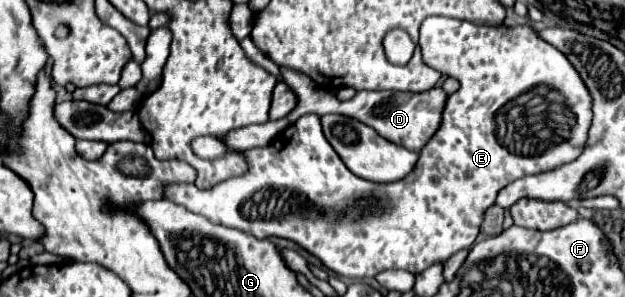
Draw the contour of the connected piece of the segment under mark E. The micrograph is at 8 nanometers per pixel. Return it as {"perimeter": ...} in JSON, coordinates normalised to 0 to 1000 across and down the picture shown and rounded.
{"perimeter":[[[683,57],[677,71],[677,84],[674,84],[670,152],[674,152],[674,178],[677,178],[677,212],[680,219],[693,226],[696,239],[702,239],[709,253],[728,259],[738,286],[734,286],[734,300],[725,320],[715,327],[715,347],[712,347],[712,367],[709,367],[709,394],[706,394],[706,421],[702,421],[699,448],[670,508],[670,542],[667,542],[664,569],[645,609],[606,623],[606,616],[594,616],[594,609],[584,609],[584,603],[565,589],[549,556],[549,542],[533,508],[533,495],[523,481],[523,468],[517,461],[512,391],[485,387],[469,421],[462,421],[456,441],[450,441],[427,495],[389,508],[389,529],[392,529],[398,569],[386,596],[373,596],[373,603],[354,609],[341,636],[318,636],[312,616],[264,616],[261,623],[261,670],[280,677],[283,690],[293,690],[293,697],[299,697],[309,717],[328,724],[341,751],[354,751],[360,764],[376,764],[376,771],[395,778],[395,785],[408,791],[411,805],[453,798],[453,805],[472,811],[475,825],[491,838],[498,859],[504,859],[523,906],[536,912],[546,933],[565,933],[565,939],[600,933],[603,919],[619,912],[619,906],[651,906],[654,919],[667,926],[667,919],[677,919],[683,899],[696,892],[696,886],[715,879],[725,852],[754,832],[760,798],[766,791],[766,758],[773,744],[773,717],[792,684],[792,663],[795,663],[798,636],[805,636],[811,616],[821,616],[830,596],[882,576],[882,569],[888,569],[888,562],[894,562],[901,549],[917,542],[920,529],[926,529],[933,515],[936,475],[939,475],[939,434],[946,421],[946,347],[949,347],[949,333],[946,333],[946,313],[936,293],[930,253],[914,219],[914,205],[894,165],[888,165],[885,152],[872,145],[869,131],[862,131],[862,118],[856,118],[856,104],[850,91],[814,91],[814,98],[811,91],[770,91],[770,84],[760,84],[760,77],[750,77],[750,71],[738,71],[738,64]]]}

